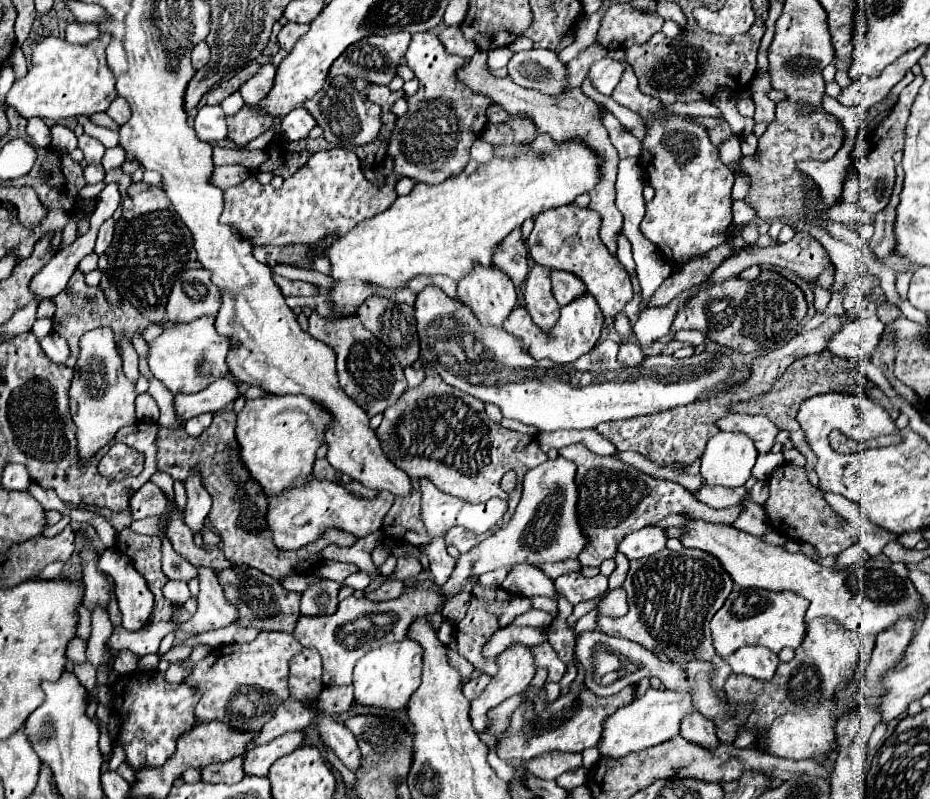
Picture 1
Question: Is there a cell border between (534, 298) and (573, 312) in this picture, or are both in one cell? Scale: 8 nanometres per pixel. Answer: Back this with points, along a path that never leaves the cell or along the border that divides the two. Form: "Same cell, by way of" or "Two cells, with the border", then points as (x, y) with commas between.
Two cells, with the border (523, 304), (527, 308), (527, 311), (529, 312), (531, 319), (546, 334), (548, 332), (553, 333), (554, 326), (557, 324), (558, 321), (559, 307)

